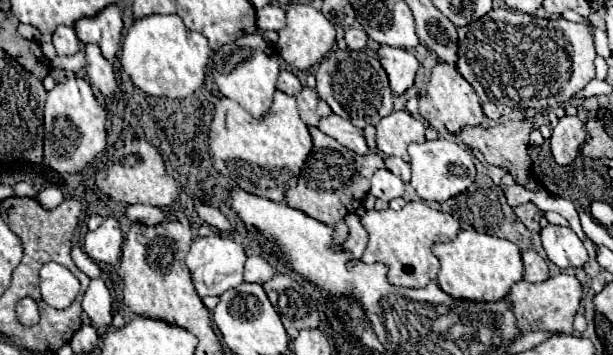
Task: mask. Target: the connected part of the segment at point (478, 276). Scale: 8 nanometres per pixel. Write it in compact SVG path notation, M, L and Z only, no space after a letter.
M462 229L456 239L448 243L436 243L432 253L442 263L438 273L438 287L454 299L468 299L474 303L500 301L508 295L512 285L522 279L520 249L512 241L490 237L474 229Z

